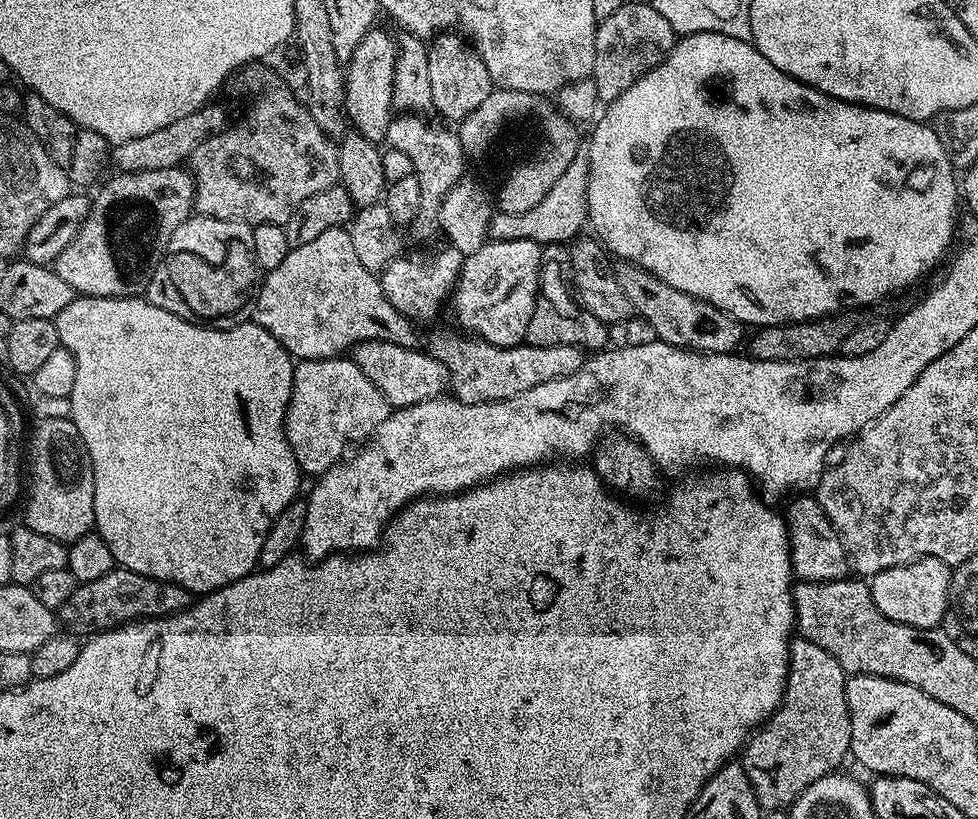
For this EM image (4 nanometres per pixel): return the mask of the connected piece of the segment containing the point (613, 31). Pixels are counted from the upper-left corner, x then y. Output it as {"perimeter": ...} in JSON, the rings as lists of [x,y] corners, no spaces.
{"perimeter":[[[626,2],[622,10],[610,14],[610,18],[599,21],[594,38],[594,66],[591,80],[597,86],[599,99],[604,102],[617,100],[638,78],[658,66],[668,56],[668,51],[676,44],[678,33],[658,14],[651,3],[632,4]]]}

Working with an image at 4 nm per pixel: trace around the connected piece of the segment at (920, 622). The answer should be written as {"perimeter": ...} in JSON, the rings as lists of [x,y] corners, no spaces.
{"perimeter":[[[924,556],[890,570],[882,570],[871,577],[872,601],[886,618],[895,624],[905,624],[915,628],[940,628],[944,615],[950,608],[950,589],[952,588],[953,569],[941,560]]]}

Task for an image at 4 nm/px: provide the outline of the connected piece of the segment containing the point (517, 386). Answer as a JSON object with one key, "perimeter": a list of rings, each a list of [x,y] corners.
{"perimeter":[[[456,332],[438,333],[432,340],[430,354],[448,371],[451,395],[467,404],[514,398],[514,394],[522,394],[522,390],[530,390],[530,386],[542,386],[542,382],[574,374],[586,359],[581,349],[570,346],[499,348],[485,340]]]}

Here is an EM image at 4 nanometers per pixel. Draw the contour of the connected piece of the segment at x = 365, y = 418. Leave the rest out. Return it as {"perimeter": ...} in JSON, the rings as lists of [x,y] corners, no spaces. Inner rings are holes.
{"perimeter":[[[333,358],[299,361],[292,369],[292,393],[284,419],[284,433],[301,473],[308,475],[309,472],[312,478],[319,478],[329,472],[336,464],[341,463],[342,457],[349,451],[348,444],[359,445],[376,433],[378,426],[386,422],[389,411],[390,405],[382,390],[378,390],[374,382],[370,382],[370,378],[362,374],[355,360]]]}

